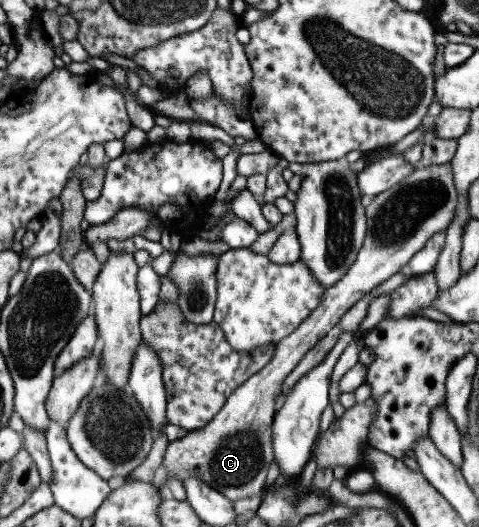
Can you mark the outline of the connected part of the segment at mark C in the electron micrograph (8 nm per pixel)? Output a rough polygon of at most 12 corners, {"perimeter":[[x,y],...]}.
{"perimeter":[[450,162],[364,207],[344,276],[212,420],[166,445],[166,477],[264,491],[284,378],[396,274],[457,202]]}

